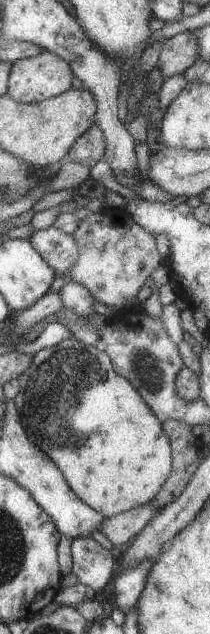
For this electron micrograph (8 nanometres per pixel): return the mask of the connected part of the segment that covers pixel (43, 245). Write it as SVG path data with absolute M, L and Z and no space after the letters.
M53 225L47 230L34 232L28 240L57 274L70 271L78 259L76 240L72 235L57 230Z

